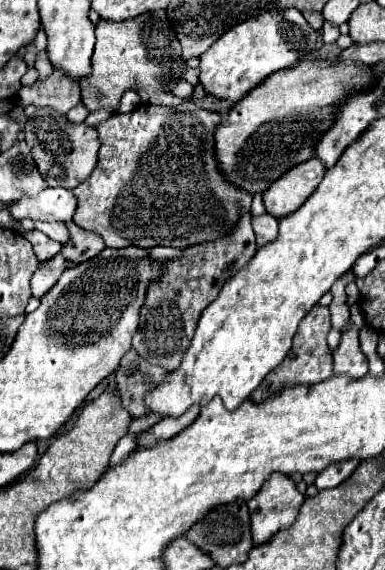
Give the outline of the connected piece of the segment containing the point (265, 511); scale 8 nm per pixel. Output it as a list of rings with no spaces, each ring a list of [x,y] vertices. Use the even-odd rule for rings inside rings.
[[[274,472],[262,484],[260,492],[246,502],[250,510],[252,542],[256,546],[264,544],[280,528],[290,526],[296,520],[302,502],[304,494],[298,492],[296,484],[288,476]]]

